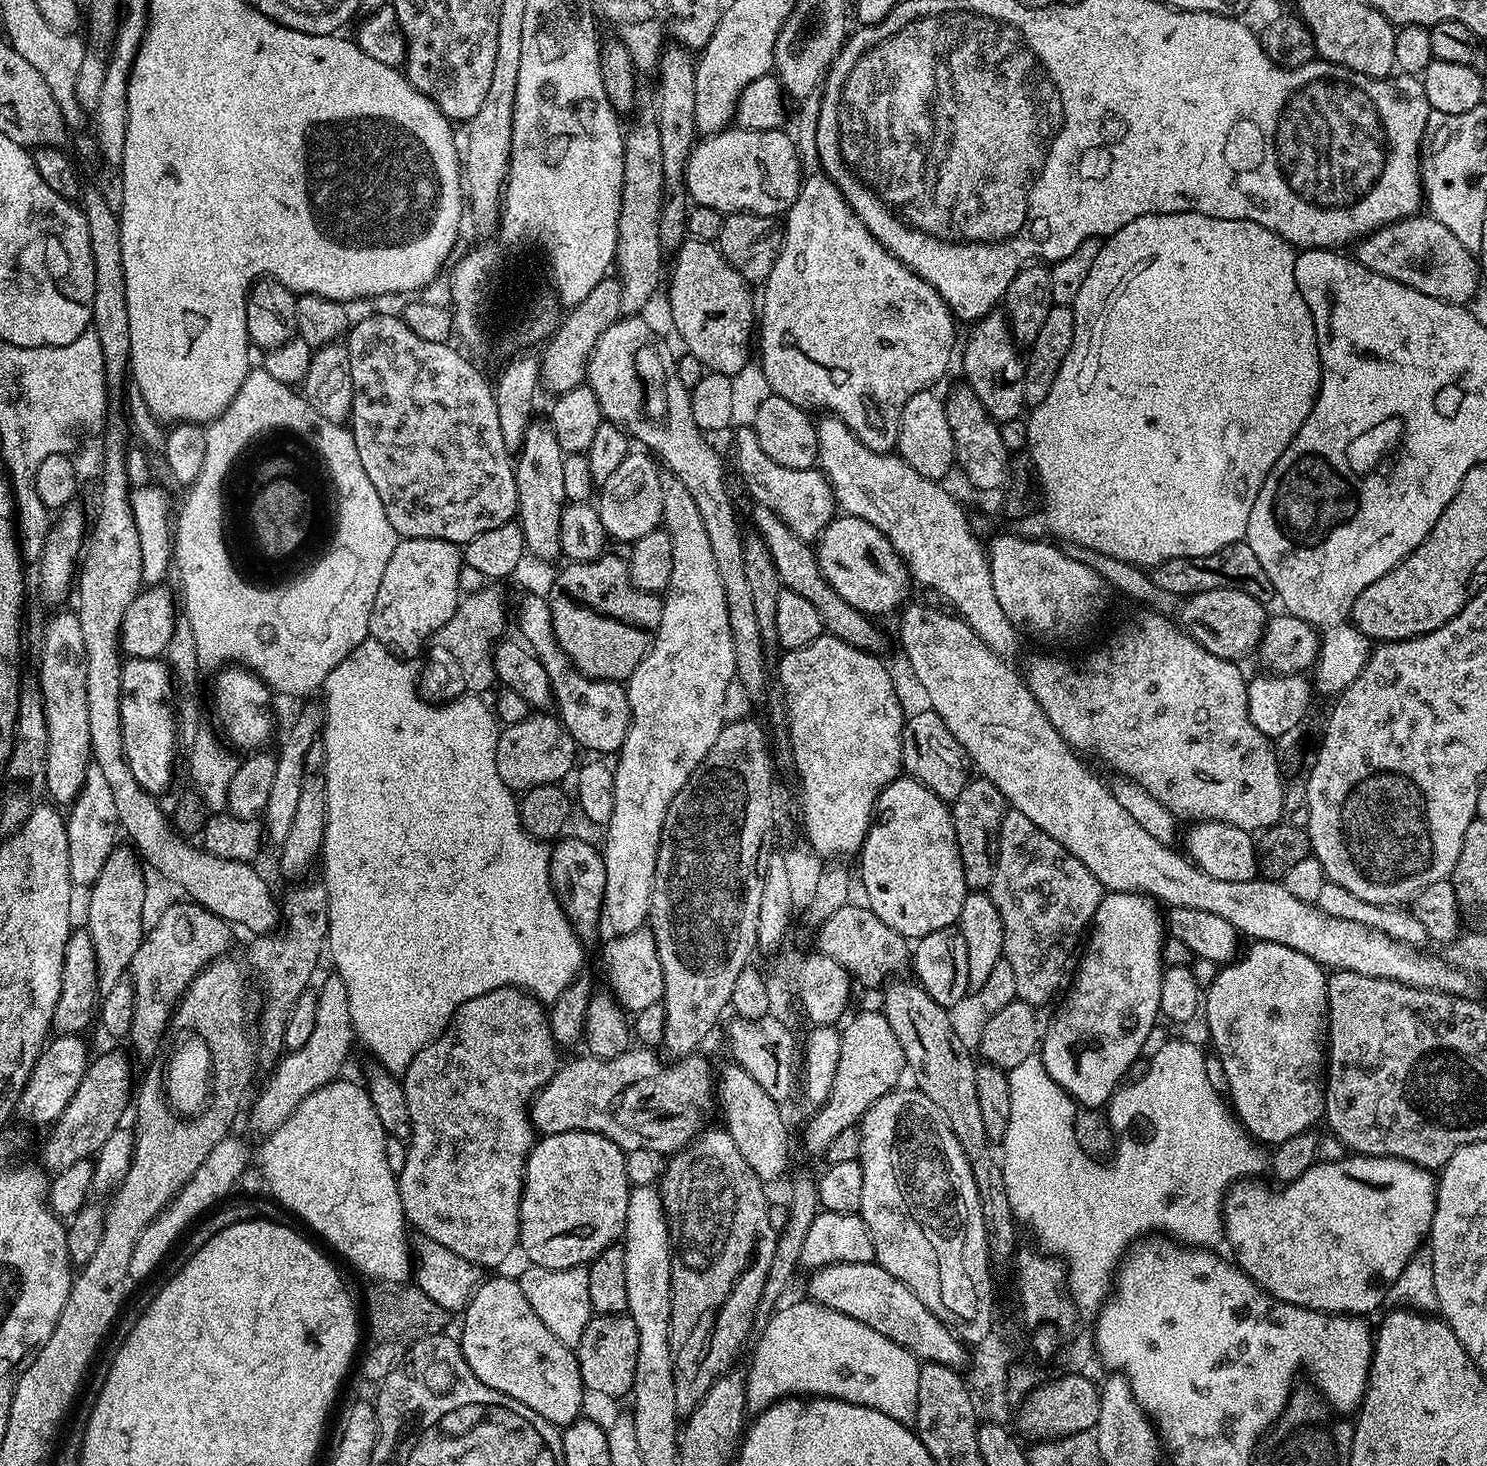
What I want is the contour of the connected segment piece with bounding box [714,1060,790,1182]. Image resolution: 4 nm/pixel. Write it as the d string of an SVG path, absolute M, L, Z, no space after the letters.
M730 1060L726 1062L721 1069L717 1069L714 1088L718 1110L721 1110L725 1120L725 1129L742 1158L746 1158L750 1170L754 1170L760 1180L771 1182L787 1170L790 1154L788 1130L780 1110L781 1105L746 1070L742 1070L740 1064Z

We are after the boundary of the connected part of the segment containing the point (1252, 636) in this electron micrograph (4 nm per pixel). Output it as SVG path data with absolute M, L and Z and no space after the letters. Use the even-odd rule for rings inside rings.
M1206 590L1187 597L1179 605L1178 624L1194 642L1210 650L1210 654L1240 662L1243 656L1251 652L1253 655L1260 647L1266 623L1264 608L1261 601L1250 598L1250 594L1242 590Z

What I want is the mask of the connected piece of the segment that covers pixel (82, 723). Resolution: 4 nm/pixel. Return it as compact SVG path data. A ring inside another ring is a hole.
M56 610L44 624L40 632L40 665L36 668L34 679L40 686L46 710L46 730L50 730L50 747L46 750L46 786L47 799L56 806L70 806L78 798L86 782L86 774L92 764L90 746L90 721L86 711L86 645L82 639L80 617L75 611Z

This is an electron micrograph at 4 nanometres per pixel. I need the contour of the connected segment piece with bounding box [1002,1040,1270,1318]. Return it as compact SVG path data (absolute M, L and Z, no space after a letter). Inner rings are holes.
M1168 1040L1160 1049L1157 1050L1153 1056L1150 1056L1148 1060L1148 1073L1144 1075L1140 1080L1134 1080L1125 1083L1123 1087L1119 1089L1118 1101L1120 1100L1120 1128L1118 1124L1118 1135L1114 1140L1114 1157L1116 1156L1116 1161L1113 1162L1109 1168L1103 1168L1101 1161L1099 1159L1087 1156L1082 1150L1082 1146L1078 1146L1078 1138L1074 1138L1074 1122L1076 1121L1074 1115L1074 1101L1070 1094L1066 1094L1066 1090L1062 1090L1062 1086L1058 1086L1058 1082L1054 1082L1054 1078L1050 1078L1050 1074L1046 1074L1046 1066L1040 1061L1039 1055L1034 1054L1030 1058L1025 1058L1024 1061L1018 1062L1018 1066L1007 1069L1008 1081L1010 1082L1010 1122L1006 1126L1006 1134L1002 1141L1002 1167L1004 1169L1004 1177L1006 1178L1006 1194L1010 1197L1010 1210L1013 1216L1016 1217L1017 1225L1029 1228L1034 1235L1040 1239L1039 1247L1043 1249L1045 1253L1051 1254L1059 1258L1066 1265L1066 1291L1069 1296L1072 1297L1072 1303L1076 1305L1077 1313L1081 1317L1088 1316L1088 1318L1095 1317L1096 1313L1099 1312L1101 1304L1108 1299L1109 1291L1112 1287L1112 1281L1114 1273L1120 1263L1124 1258L1125 1252L1136 1243L1137 1240L1147 1237L1149 1234L1163 1234L1168 1238L1179 1237L1180 1224L1188 1224L1188 1240L1187 1243L1193 1248L1207 1248L1211 1249L1216 1246L1216 1243L1221 1243L1222 1237L1224 1235L1224 1196L1227 1194L1228 1189L1236 1183L1237 1180L1247 1180L1249 1178L1259 1177L1260 1171L1267 1169L1270 1164L1270 1156L1267 1151L1255 1139L1250 1138L1249 1133L1245 1131L1243 1127L1238 1123L1237 1117L1233 1115L1230 1111L1229 1105L1226 1103L1225 1097L1221 1093L1214 1090L1214 1086L1210 1086L1210 1078L1206 1078L1206 1062L1204 1057L1206 1055L1205 1049L1202 1050L1196 1044L1191 1044L1188 1040Z

